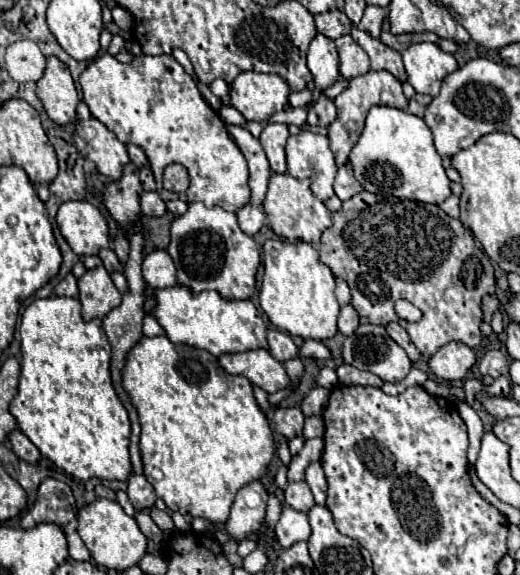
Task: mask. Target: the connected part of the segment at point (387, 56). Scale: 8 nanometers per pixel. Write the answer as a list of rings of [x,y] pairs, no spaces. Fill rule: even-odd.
[[[352,25],[352,33],[354,41],[368,53],[370,57],[370,63],[372,63],[372,69],[374,71],[380,71],[380,69],[386,69],[390,71],[400,83],[406,81],[406,73],[404,73],[404,65],[402,65],[402,59],[400,59],[400,53],[386,47],[382,41],[370,37],[368,33],[364,31],[358,31],[356,25]]]

